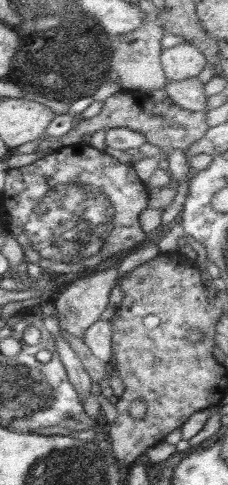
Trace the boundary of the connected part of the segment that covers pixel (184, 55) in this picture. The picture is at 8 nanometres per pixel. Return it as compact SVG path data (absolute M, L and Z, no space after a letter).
M184 42L162 50L161 64L166 79L180 81L196 77L207 66L208 60L202 50Z

